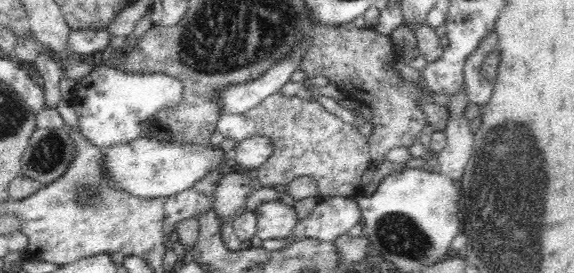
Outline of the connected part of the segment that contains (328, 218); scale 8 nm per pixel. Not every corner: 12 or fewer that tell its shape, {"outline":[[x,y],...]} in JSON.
{"outline":[[358,193],[320,199],[293,238],[334,241],[360,224]]}

